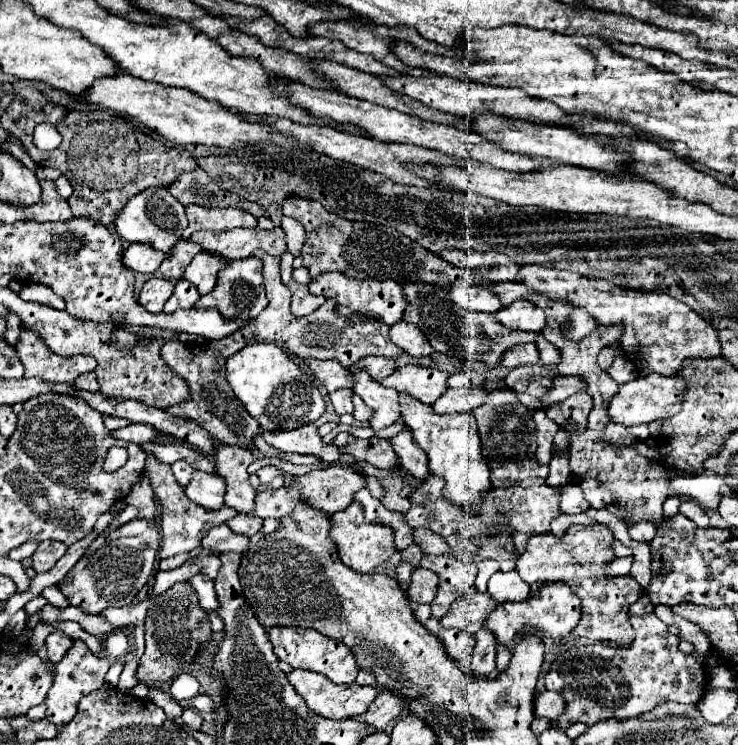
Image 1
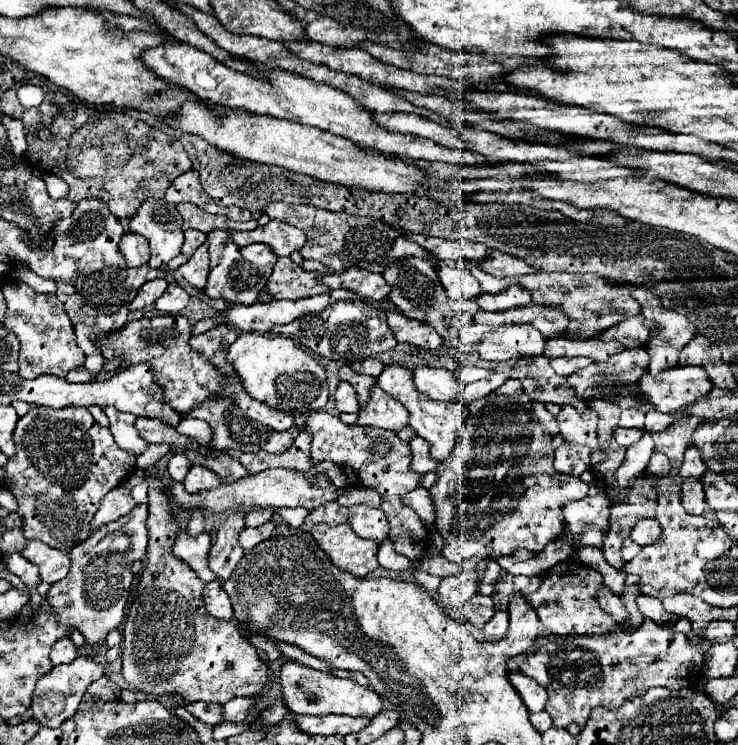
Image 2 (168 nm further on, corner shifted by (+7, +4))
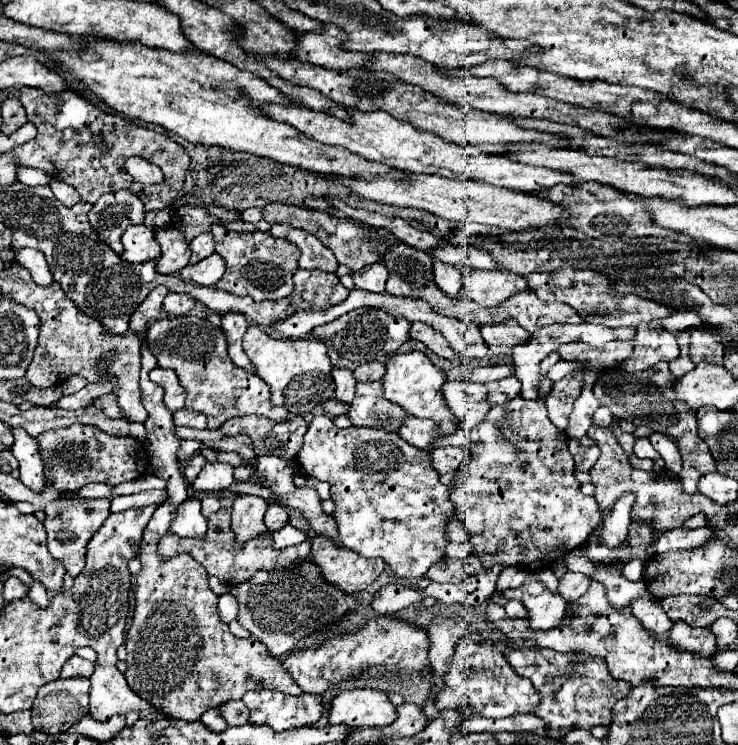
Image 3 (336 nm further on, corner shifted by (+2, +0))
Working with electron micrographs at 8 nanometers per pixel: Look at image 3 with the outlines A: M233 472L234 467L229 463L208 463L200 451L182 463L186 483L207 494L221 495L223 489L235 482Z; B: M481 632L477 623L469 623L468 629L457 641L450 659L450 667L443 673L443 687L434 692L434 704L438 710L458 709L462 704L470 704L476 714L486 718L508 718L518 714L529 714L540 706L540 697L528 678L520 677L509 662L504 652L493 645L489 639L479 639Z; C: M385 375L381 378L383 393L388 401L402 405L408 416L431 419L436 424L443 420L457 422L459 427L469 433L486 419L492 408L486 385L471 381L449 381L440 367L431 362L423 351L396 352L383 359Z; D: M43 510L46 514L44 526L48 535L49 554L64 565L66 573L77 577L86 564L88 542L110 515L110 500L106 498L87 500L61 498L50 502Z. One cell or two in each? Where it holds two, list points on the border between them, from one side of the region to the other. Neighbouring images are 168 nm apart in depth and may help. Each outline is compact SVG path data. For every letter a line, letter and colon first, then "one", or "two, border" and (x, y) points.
A: two, border (207, 463), (200, 469), (191, 484)
B: one
C: two, border (448, 380), (441, 389), (448, 407), (457, 421)
D: one

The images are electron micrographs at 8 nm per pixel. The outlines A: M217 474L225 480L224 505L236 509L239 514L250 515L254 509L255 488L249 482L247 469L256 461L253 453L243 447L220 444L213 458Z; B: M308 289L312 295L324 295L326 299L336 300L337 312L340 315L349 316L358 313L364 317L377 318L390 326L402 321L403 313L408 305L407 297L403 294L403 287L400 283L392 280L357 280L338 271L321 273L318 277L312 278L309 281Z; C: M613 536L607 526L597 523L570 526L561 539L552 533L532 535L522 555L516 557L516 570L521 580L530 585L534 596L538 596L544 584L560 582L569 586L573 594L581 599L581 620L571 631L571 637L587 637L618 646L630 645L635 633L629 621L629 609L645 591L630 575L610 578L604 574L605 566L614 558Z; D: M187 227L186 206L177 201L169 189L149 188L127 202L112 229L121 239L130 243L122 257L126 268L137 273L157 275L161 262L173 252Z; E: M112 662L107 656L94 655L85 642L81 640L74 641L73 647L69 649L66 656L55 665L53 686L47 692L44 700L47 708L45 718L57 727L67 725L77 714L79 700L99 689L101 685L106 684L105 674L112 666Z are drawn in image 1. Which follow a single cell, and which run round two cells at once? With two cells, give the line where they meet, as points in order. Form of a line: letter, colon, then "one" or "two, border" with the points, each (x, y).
A: one
B: one
C: one
D: two, border (130, 243), (148, 242), (160, 250), (165, 258)
E: one

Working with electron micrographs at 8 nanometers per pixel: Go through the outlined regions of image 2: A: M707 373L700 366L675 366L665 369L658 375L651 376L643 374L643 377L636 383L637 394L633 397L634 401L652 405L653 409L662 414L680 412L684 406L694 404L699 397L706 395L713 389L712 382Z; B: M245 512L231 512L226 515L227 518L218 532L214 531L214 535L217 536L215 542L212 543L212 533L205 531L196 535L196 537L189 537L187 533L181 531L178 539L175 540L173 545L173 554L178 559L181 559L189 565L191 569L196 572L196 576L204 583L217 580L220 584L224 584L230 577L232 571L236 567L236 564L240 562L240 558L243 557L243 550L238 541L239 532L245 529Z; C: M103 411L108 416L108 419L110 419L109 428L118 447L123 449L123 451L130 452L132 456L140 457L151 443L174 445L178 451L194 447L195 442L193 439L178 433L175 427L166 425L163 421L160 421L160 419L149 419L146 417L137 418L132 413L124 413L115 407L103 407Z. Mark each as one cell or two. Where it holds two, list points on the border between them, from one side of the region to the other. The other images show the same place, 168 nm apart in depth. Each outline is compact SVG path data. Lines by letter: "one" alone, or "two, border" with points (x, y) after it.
A: one
B: two, border (212, 543), (208, 551), (208, 565), (217, 579)
C: two, border (137, 418), (134, 422), (137, 432), (148, 444)

